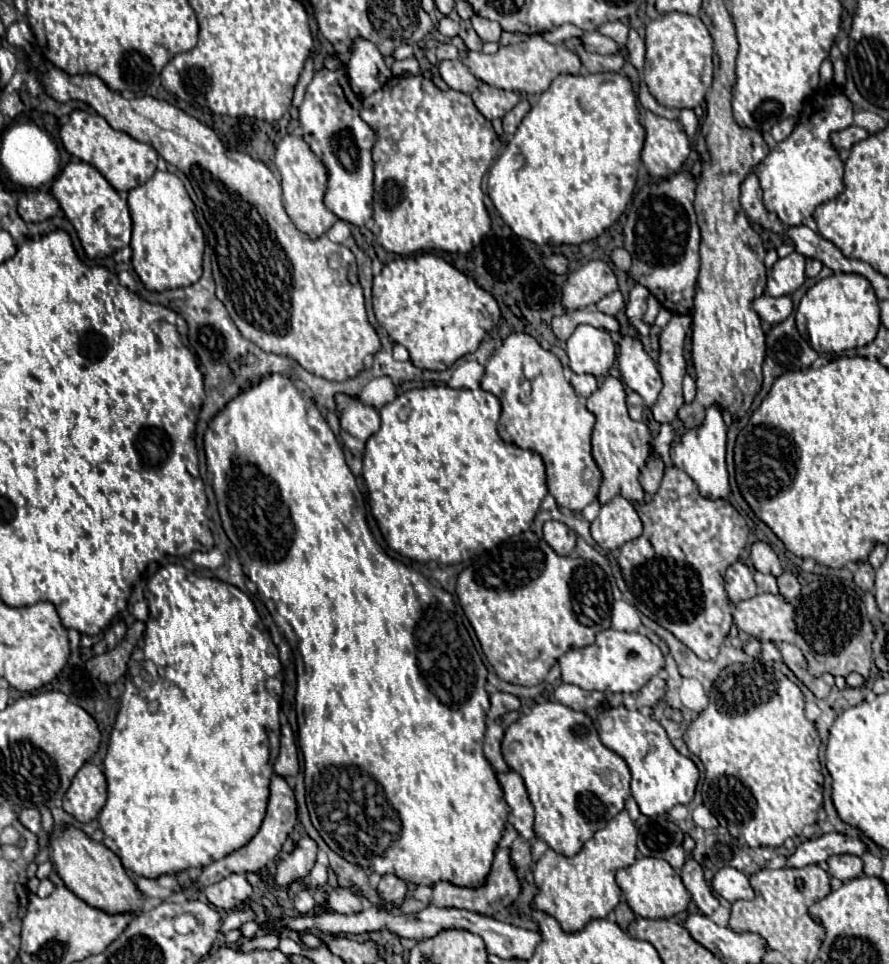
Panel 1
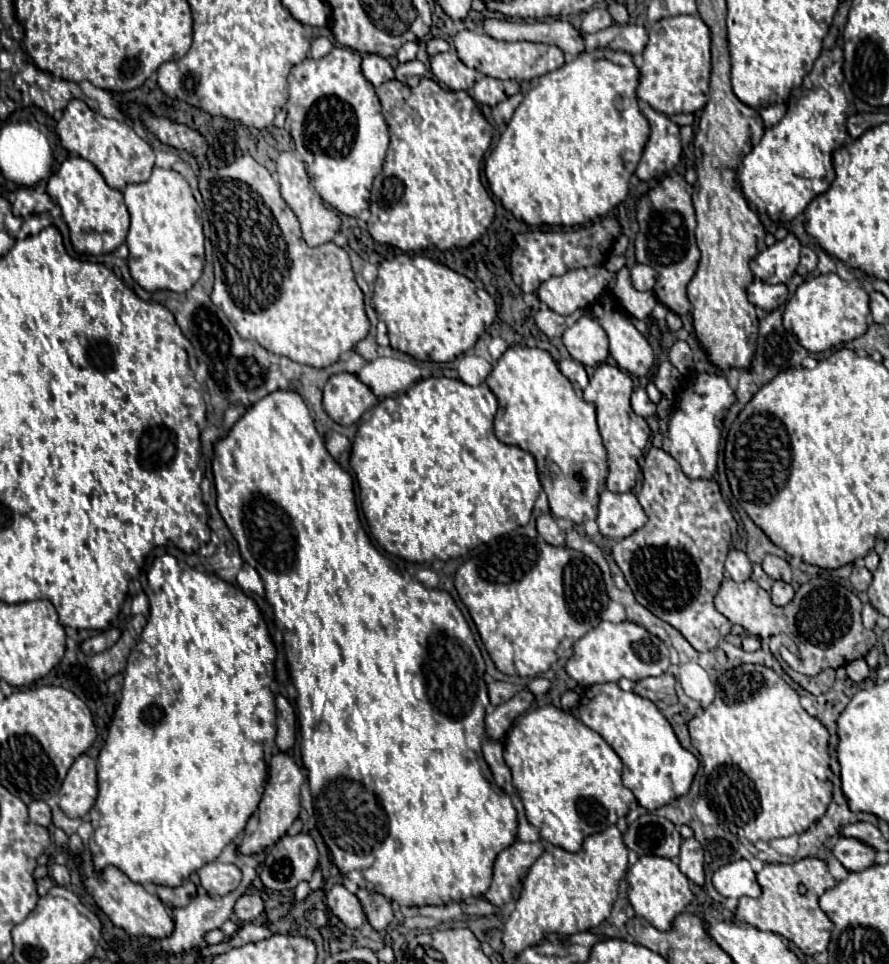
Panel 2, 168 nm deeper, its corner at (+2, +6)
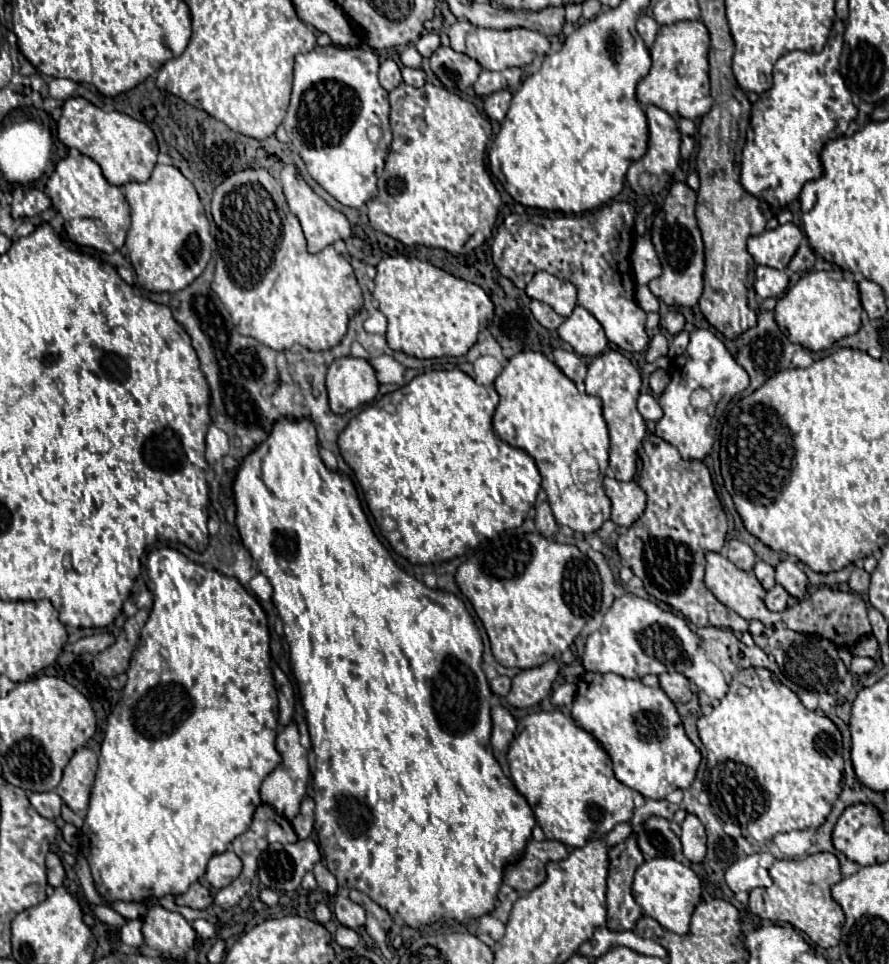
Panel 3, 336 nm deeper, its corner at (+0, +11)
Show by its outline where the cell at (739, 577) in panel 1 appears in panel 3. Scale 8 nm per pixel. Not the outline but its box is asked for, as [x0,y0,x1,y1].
[727,540,755,572]

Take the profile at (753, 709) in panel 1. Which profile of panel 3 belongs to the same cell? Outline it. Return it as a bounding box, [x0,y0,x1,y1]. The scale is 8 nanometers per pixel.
[697,668,843,842]

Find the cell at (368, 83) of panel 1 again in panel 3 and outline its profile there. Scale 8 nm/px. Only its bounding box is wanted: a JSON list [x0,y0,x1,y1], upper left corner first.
[379,58,401,90]

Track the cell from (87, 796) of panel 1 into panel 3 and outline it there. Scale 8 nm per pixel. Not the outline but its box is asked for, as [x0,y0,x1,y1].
[57,748,97,814]

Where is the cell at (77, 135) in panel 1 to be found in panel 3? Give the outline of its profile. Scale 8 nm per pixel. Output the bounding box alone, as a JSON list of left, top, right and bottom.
[57,96,159,186]

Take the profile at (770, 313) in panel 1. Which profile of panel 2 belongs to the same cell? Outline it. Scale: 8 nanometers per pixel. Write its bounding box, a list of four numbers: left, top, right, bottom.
[747,277,787,311]

